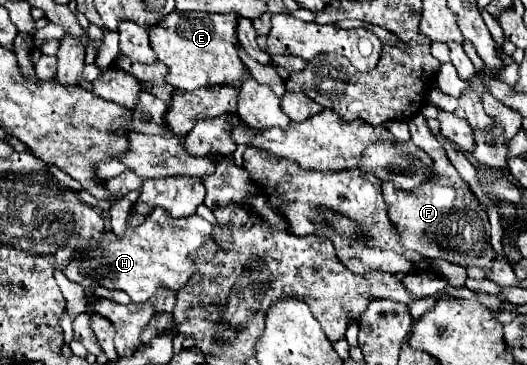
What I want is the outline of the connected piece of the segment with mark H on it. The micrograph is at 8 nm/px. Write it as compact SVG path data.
M156 206L136 230L126 228L120 238L106 228L104 240L98 242L94 250L76 254L64 268L64 274L68 280L78 282L88 290L96 286L124 290L132 302L146 302L148 298L156 296L158 290L170 290L176 294L178 288L188 284L190 276L196 272L198 262L194 252L212 240L212 232L214 226L198 214L174 220L163 207Z

